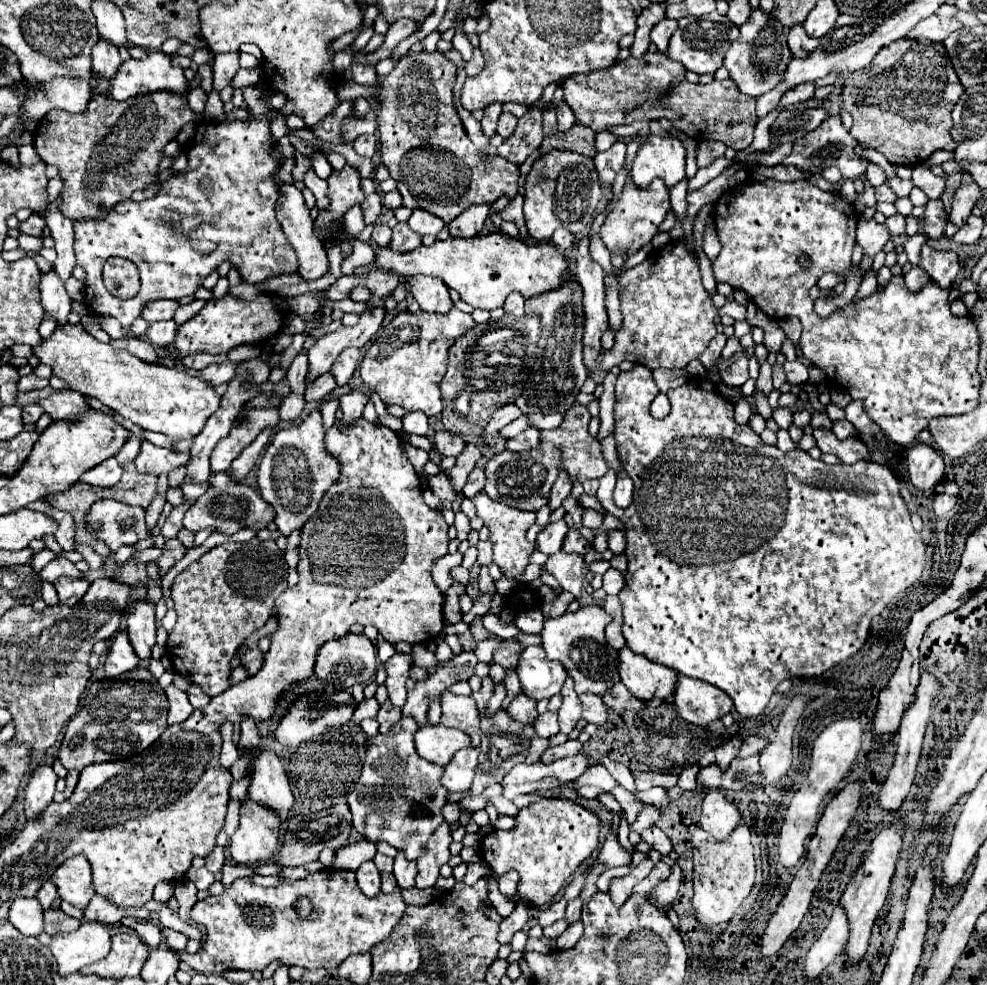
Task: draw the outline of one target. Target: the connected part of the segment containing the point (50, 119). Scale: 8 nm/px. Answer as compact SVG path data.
M195 73L195 79L189 81L183 97L177 97L177 93L147 93L131 97L123 103L109 101L109 99L91 99L85 113L81 115L69 115L61 109L51 109L37 125L33 145L39 149L39 157L47 165L59 167L59 177L63 179L63 189L59 193L61 197L61 213L69 219L81 219L81 217L105 217L113 205L119 201L125 201L133 195L135 189L145 189L153 185L157 179L157 165L163 159L161 151L163 147L177 137L179 129L185 123L194 120L187 105L187 93L195 87L199 87L201 77Z

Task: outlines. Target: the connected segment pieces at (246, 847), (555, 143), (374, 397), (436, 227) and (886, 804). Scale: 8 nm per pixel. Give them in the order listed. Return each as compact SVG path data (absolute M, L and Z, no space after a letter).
M245 799L241 803L241 825L229 845L233 861L237 865L255 865L273 857L279 845L279 823L273 809Z
M579 121L565 133L553 133L545 135L545 141L539 147L539 155L551 153L553 149L561 151L575 151L587 157L595 157L597 147L595 147L595 131L589 129L587 125L581 125Z
M376 392L371 393L370 399L373 401L375 405L375 409L381 420L381 423L386 427L389 427L393 431L396 431L396 432L401 431L403 428L402 418L397 417L397 424L395 424L396 417L386 413L384 403Z
M415 209L409 219L409 227L419 235L437 235L445 227L445 223L423 209Z
M921 671L921 683L917 687L917 695L915 695L915 701L909 705L909 709L905 711L903 715L903 721L901 721L901 727L899 727L899 747L897 747L897 755L895 755L895 763L893 767L889 769L889 775L879 791L879 797L877 797L877 803L883 811L887 813L895 813L901 809L913 781L915 781L915 769L917 769L917 761L919 761L919 755L921 755L921 743L923 743L923 735L925 735L925 725L929 721L929 715L931 715L931 703L933 703L933 697L937 693L937 679L929 673L929 671Z

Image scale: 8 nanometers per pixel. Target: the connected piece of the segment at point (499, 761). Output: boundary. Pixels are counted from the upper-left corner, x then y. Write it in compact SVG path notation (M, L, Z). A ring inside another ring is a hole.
M499 711L495 717L491 719L481 719L481 757L479 757L479 765L477 765L477 773L471 785L471 795L481 795L485 787L489 787L491 783L499 783L505 773L509 773L509 769L517 763L537 763L541 761L541 753L549 747L549 739L537 737L535 729L529 725L523 725L519 721L513 721L505 711Z

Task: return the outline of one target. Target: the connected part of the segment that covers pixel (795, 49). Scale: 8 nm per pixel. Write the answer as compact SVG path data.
M803 25L791 27L789 37L787 37L787 43L789 43L789 49L791 49L793 57L807 57L807 53L813 53L813 49L817 49L817 45L819 45L817 39L811 39L805 33Z

